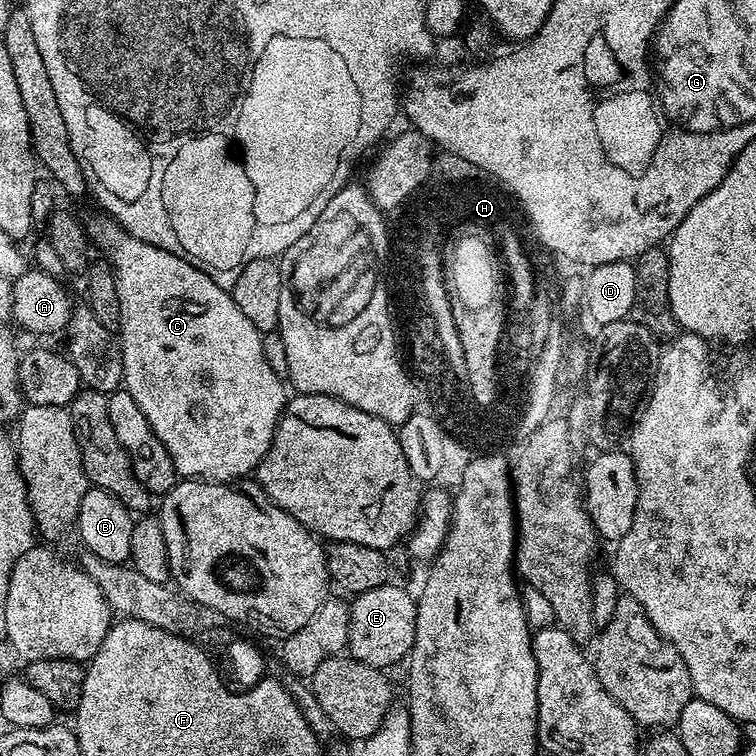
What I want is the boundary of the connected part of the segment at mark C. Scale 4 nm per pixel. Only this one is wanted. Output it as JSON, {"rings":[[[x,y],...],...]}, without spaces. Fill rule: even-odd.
{"rings":[[[107,214],[92,216],[86,220],[86,231],[88,239],[101,252],[103,259],[112,270],[112,276],[116,280],[118,288],[118,306],[120,307],[120,330],[118,341],[124,367],[123,387],[138,402],[138,410],[146,414],[146,422],[150,422],[150,430],[158,434],[158,442],[166,446],[166,454],[170,454],[170,462],[174,462],[174,470],[177,477],[190,480],[210,480],[218,484],[229,482],[240,482],[251,477],[256,467],[262,462],[262,458],[270,450],[272,439],[276,433],[276,427],[280,421],[280,415],[284,413],[286,395],[284,396],[285,381],[266,362],[266,354],[262,354],[262,333],[242,314],[238,302],[234,302],[229,289],[218,286],[198,266],[190,266],[178,254],[170,254],[170,250],[162,250],[158,246],[150,246],[150,242],[142,242],[134,238],[118,221],[113,220]]]}

